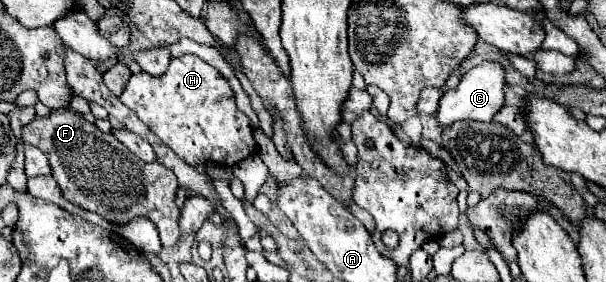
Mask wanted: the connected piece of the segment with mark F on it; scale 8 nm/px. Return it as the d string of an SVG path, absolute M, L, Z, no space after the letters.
M72 110L36 116L22 130L22 144L32 144L46 154L52 172L56 172L52 178L72 204L96 212L112 224L128 224L144 216L158 228L164 248L178 244L178 180L174 172L160 162L142 162L112 134L100 132L92 122L84 120L82 114Z

